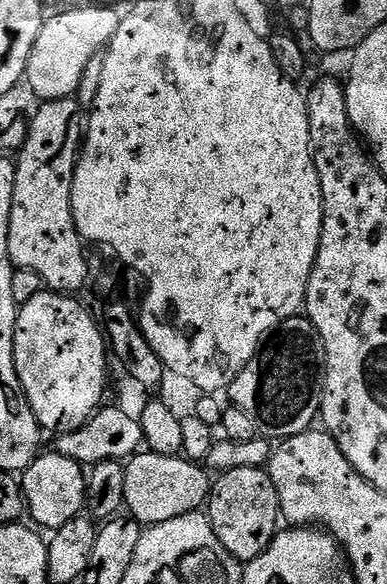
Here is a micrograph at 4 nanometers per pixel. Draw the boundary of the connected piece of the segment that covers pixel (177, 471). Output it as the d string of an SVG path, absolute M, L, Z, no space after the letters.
M136 453L125 463L123 501L130 518L138 521L140 525L156 527L158 523L173 521L173 517L200 510L208 502L212 484L213 479L208 468L192 463L186 457Z

